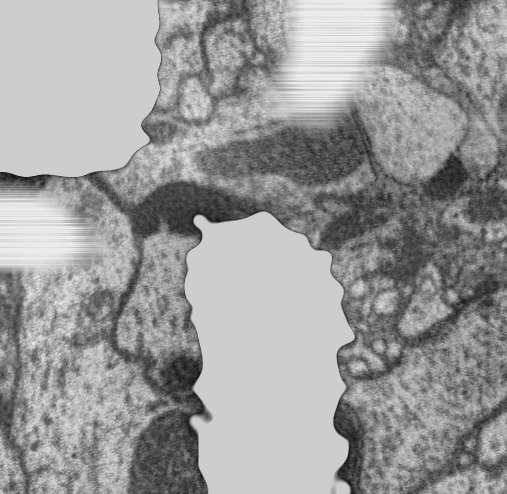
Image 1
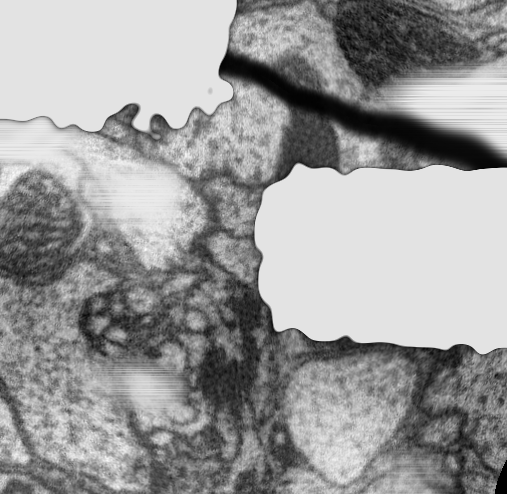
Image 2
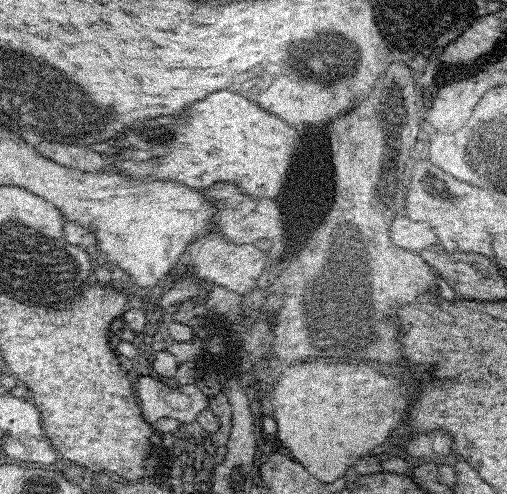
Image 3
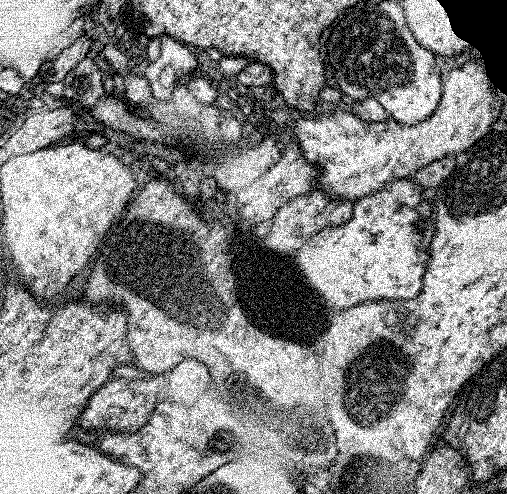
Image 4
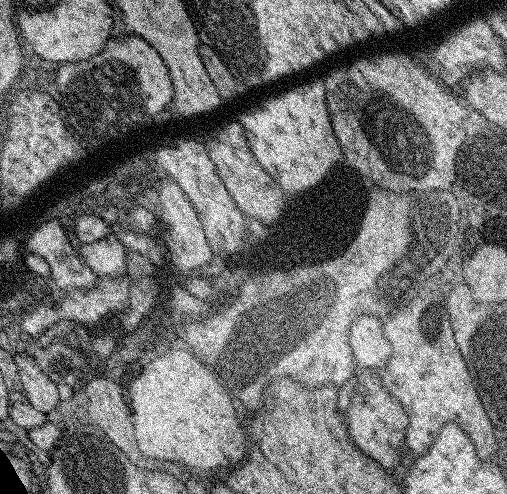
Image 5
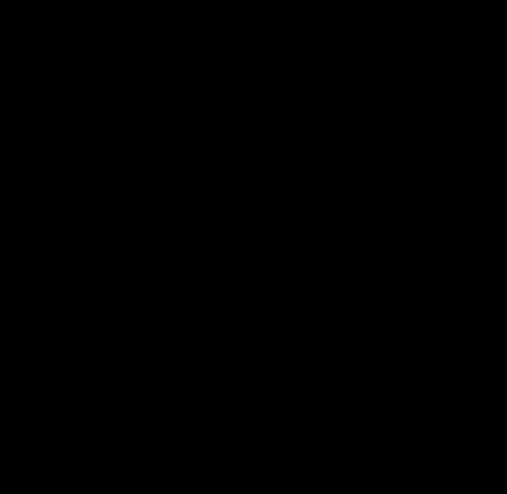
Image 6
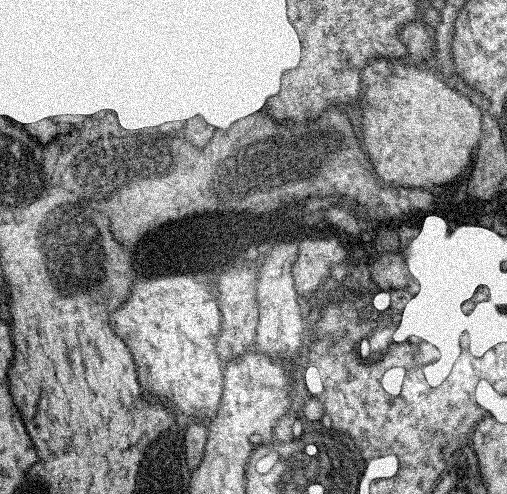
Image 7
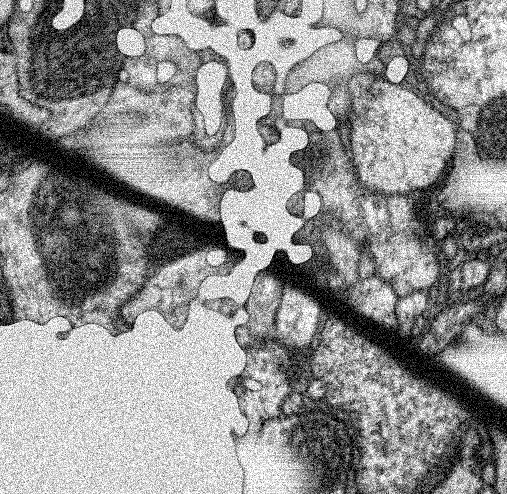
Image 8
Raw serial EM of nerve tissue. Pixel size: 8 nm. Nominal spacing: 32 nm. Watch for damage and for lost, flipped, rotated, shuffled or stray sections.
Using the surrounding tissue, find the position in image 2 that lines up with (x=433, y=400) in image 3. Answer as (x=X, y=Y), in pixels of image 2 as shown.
(x=445, y=374)

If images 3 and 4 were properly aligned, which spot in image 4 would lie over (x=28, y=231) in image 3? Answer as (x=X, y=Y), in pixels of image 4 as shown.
(x=397, y=82)

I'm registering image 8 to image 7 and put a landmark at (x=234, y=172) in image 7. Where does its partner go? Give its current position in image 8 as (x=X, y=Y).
(x=241, y=175)

